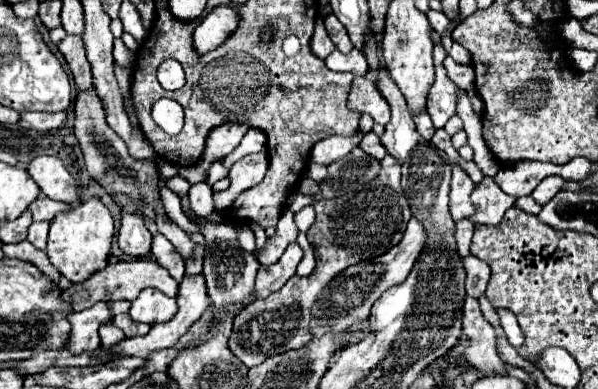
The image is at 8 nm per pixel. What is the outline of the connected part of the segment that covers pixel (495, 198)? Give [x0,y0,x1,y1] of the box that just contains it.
[469,176,515,224]

